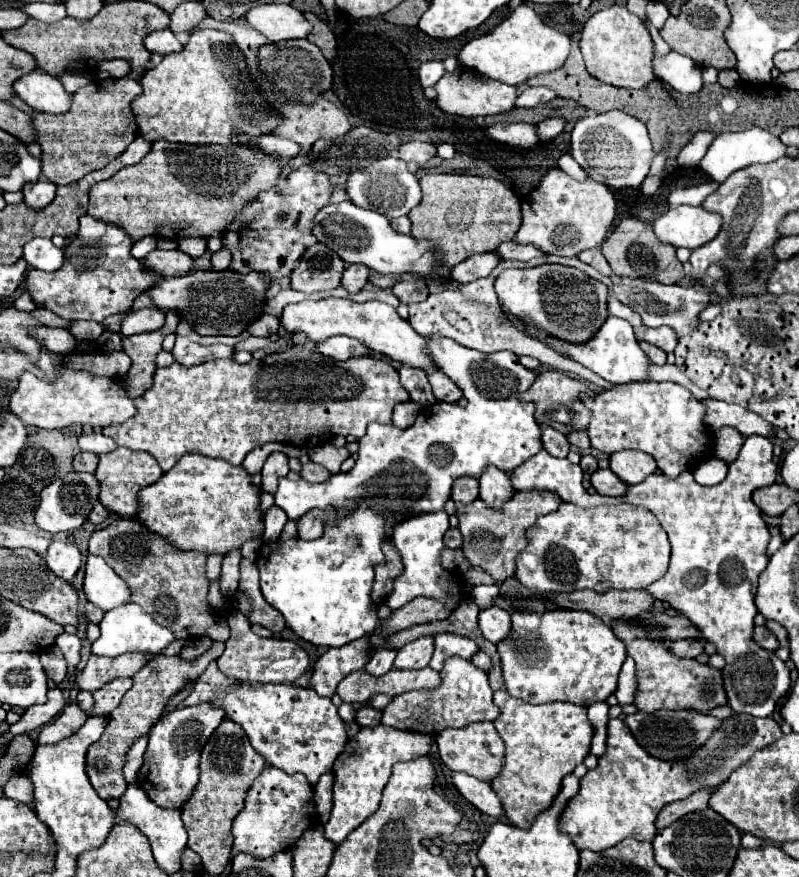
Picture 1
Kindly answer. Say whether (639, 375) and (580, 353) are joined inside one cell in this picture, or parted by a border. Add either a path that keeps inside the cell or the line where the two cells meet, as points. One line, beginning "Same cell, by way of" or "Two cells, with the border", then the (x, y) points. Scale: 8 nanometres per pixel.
Same cell, by way of (620, 356)

